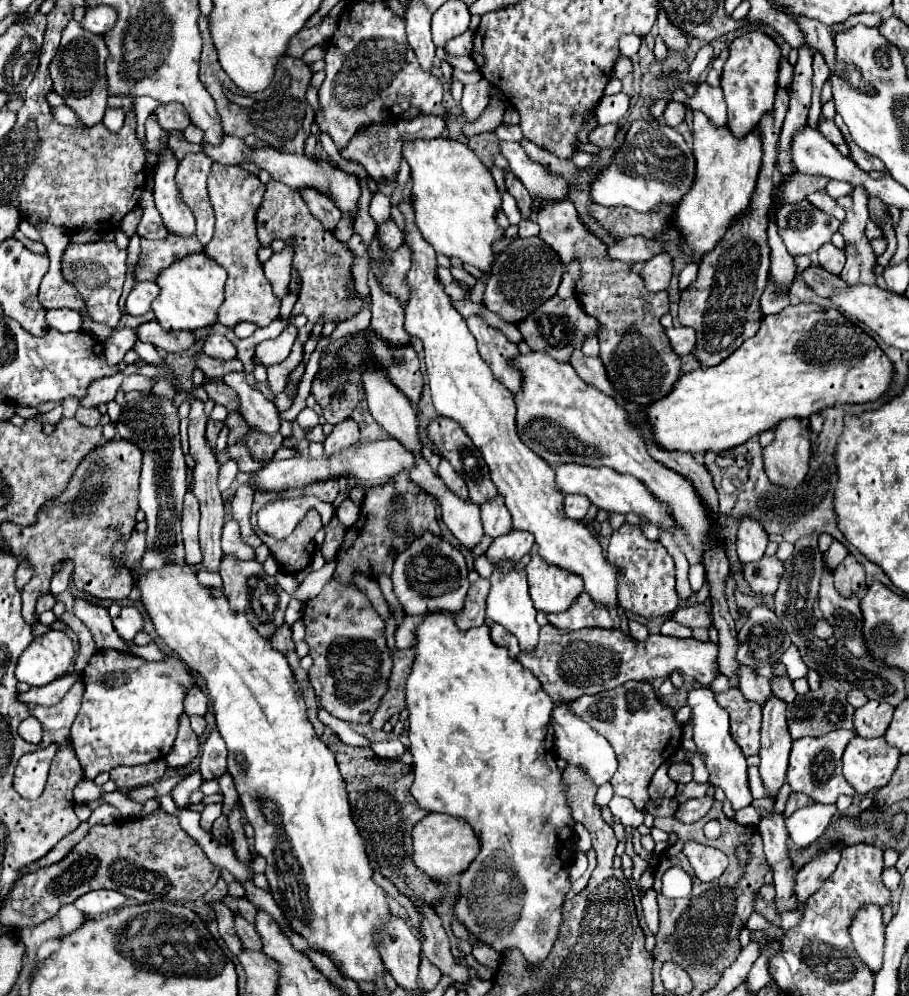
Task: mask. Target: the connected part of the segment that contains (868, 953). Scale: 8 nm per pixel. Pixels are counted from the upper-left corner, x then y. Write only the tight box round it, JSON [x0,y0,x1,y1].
[850,906,884,974]

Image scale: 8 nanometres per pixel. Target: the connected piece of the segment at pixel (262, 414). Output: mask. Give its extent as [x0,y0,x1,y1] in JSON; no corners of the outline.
[224,372,280,432]

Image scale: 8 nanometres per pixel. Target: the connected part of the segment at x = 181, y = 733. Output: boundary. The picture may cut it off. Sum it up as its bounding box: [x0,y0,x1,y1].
[166,714,198,768]

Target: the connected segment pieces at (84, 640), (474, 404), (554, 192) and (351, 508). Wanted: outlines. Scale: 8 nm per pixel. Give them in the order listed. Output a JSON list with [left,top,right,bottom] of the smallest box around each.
[[60,611,98,666],[398,178,620,608],[498,142,568,200],[336,498,358,528]]

